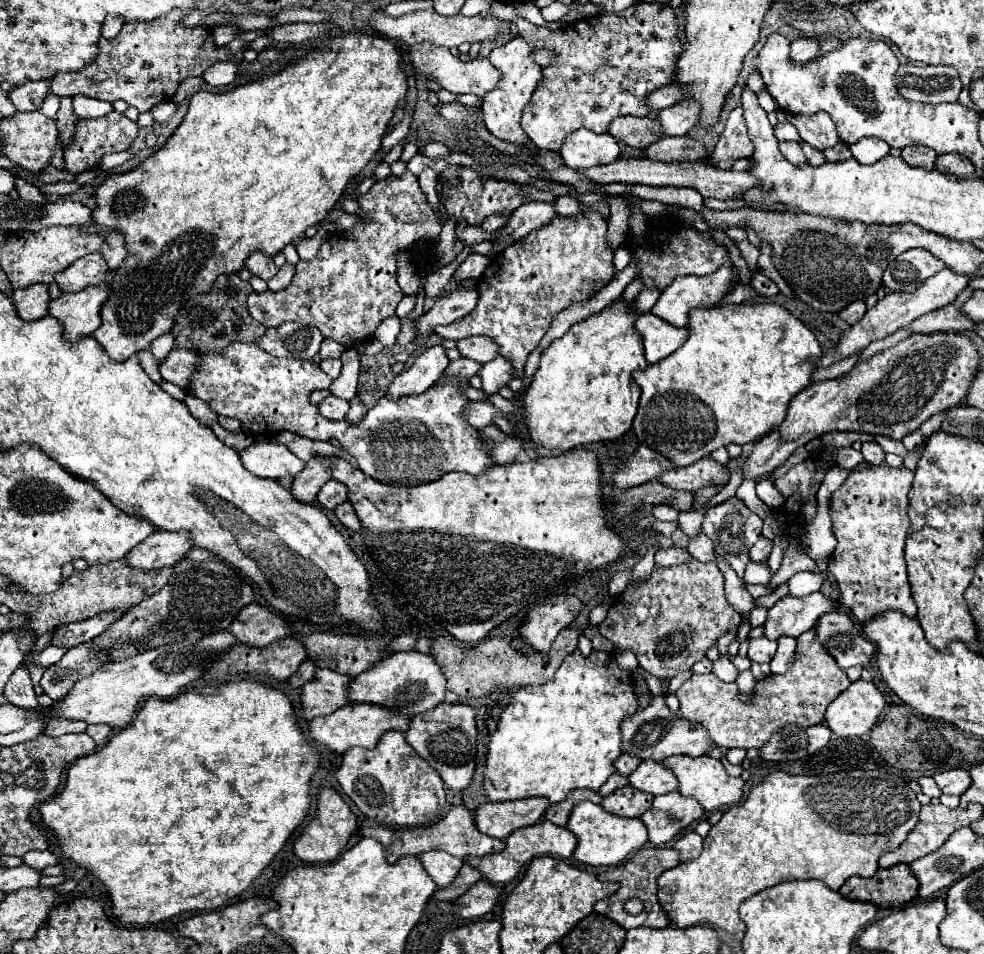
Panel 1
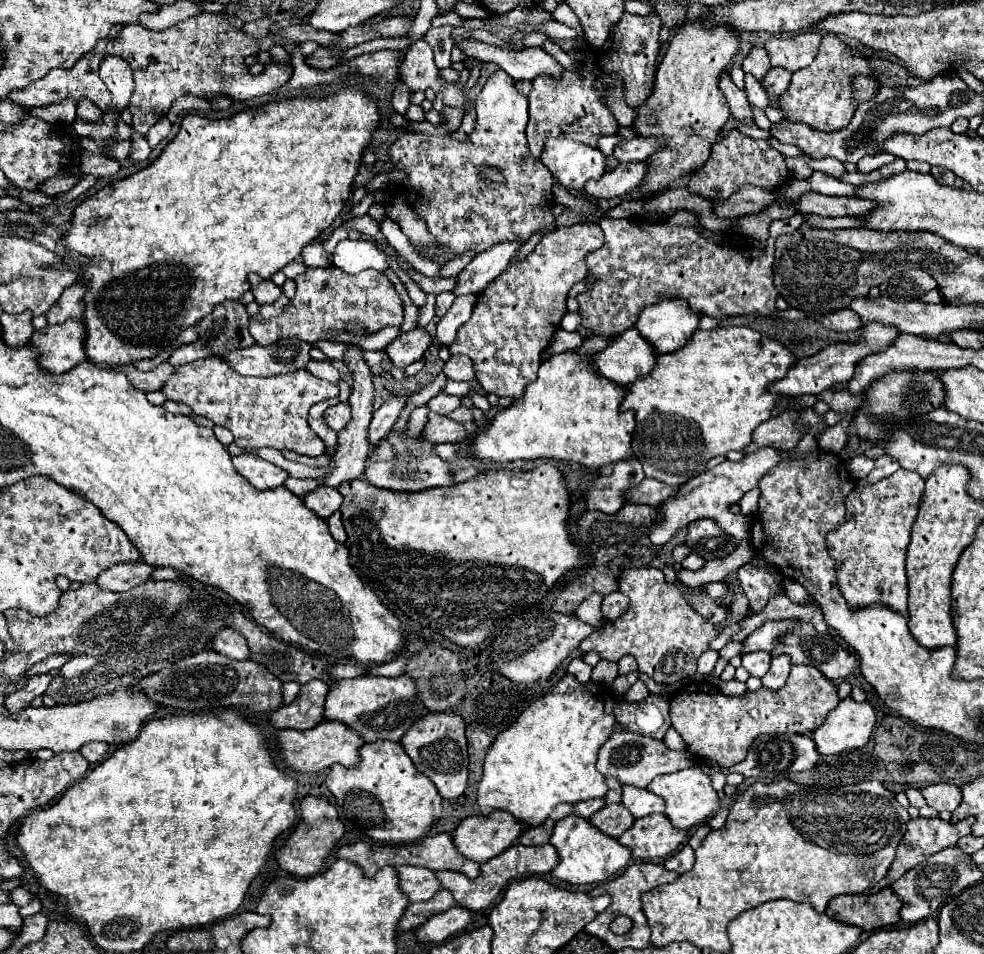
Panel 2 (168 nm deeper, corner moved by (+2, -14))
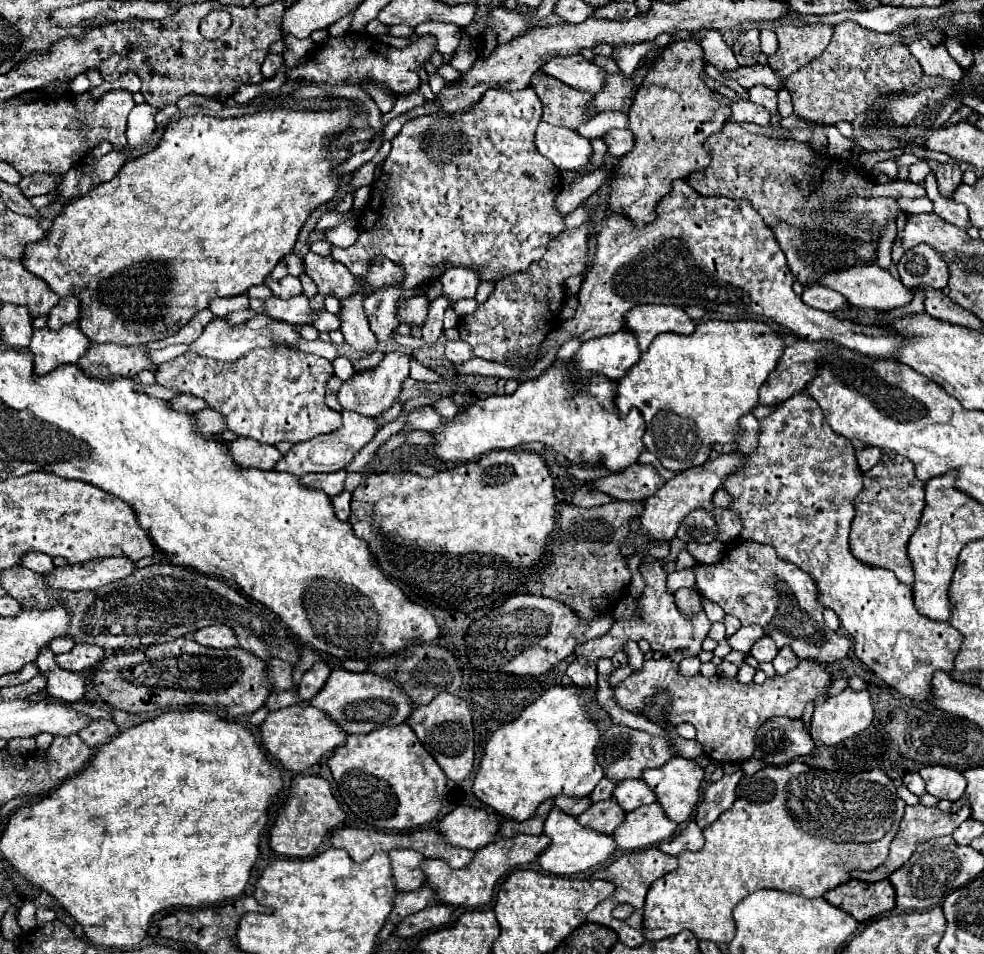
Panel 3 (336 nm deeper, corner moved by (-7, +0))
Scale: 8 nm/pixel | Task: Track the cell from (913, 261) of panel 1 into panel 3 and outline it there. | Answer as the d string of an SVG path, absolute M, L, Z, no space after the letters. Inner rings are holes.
M918 244L904 252L898 262L900 280L906 288L916 288L920 284L928 284L936 290L946 288L948 284L948 264L942 260L940 252L936 252L928 244Z

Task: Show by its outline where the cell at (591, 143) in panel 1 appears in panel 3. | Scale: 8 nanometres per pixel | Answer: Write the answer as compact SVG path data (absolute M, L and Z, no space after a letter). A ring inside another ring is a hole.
M540 122L534 142L536 150L552 160L558 170L580 170L590 162L592 156L590 140L580 136L576 130L564 126Z

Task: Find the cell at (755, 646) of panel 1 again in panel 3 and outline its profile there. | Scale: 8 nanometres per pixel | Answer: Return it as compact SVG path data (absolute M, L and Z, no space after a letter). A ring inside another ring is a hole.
M762 636L760 640L756 640L756 642L754 642L754 646L752 646L750 654L752 654L758 662L772 662L772 660L774 660L774 656L778 654L778 648L776 648L776 644L772 642L772 638Z

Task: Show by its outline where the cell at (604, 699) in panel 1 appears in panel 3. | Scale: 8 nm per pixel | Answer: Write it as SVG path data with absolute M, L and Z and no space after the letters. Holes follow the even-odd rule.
M552 686L536 702L526 706L516 720L500 726L484 746L480 770L476 772L472 784L474 796L482 804L496 810L500 816L516 822L528 820L532 812L536 812L536 806L540 806L540 802L554 798L558 794L570 798L588 796L594 790L594 786L604 778L604 772L600 770L594 756L594 746L596 740L600 738L600 732L584 712L584 704L594 700L594 696L596 696L596 688Z

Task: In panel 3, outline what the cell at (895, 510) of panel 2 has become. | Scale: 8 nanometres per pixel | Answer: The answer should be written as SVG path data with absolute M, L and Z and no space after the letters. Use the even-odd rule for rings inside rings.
M892 456L880 460L872 470L864 472L864 488L854 498L854 522L850 530L850 548L858 560L870 566L888 568L904 584L914 584L914 570L908 560L908 540L924 508L924 484L914 478L912 462L908 458Z

